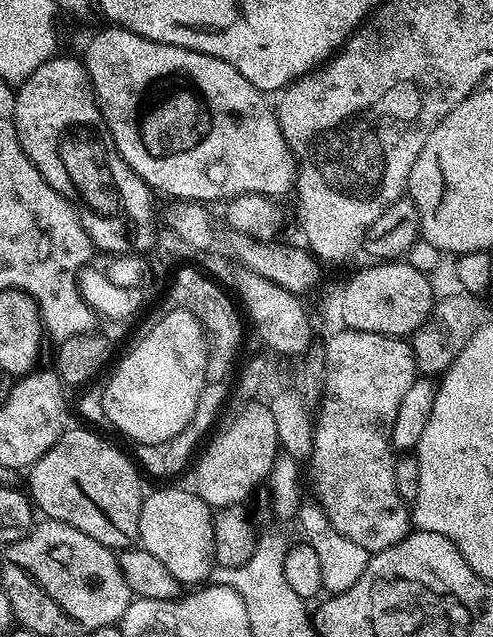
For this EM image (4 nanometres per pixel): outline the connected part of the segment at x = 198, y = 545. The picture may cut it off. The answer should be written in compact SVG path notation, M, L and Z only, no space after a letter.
M161 486L158 492L153 492L144 497L141 502L139 514L139 544L146 548L171 574L181 586L197 586L210 579L215 567L213 555L215 554L215 530L213 529L214 509L209 507L203 498L199 498L196 491L185 488L169 488L173 486Z

